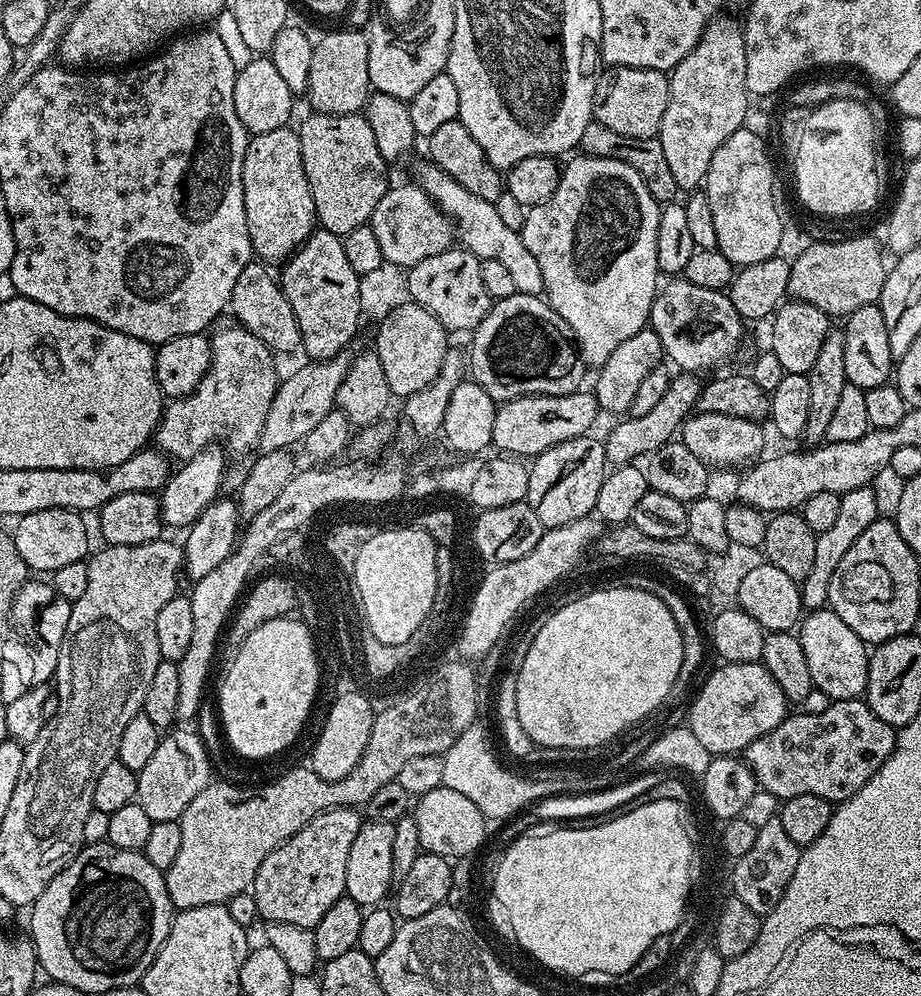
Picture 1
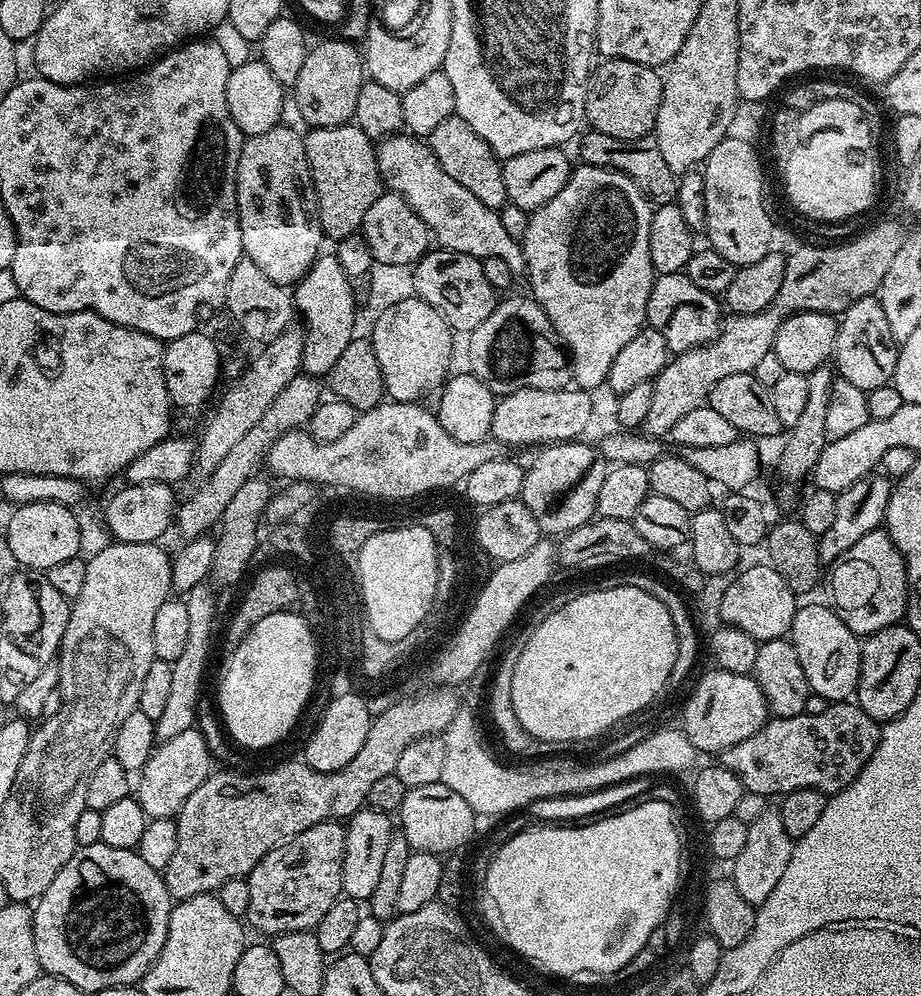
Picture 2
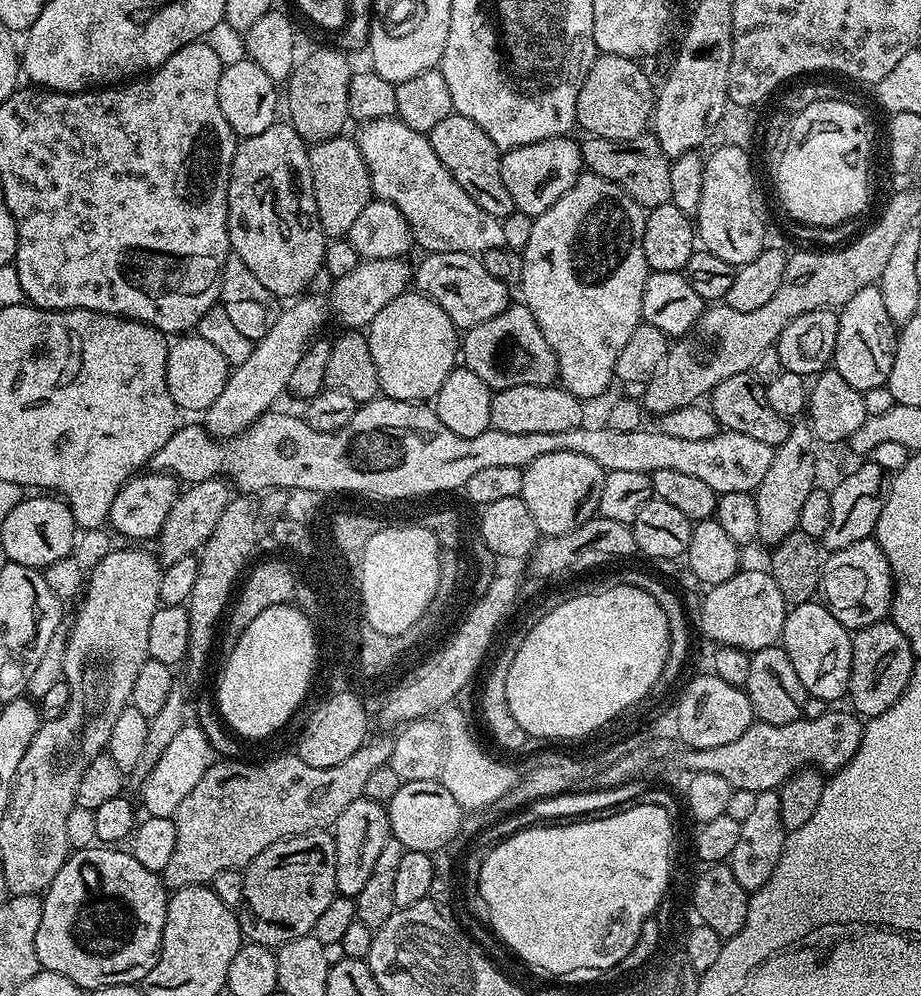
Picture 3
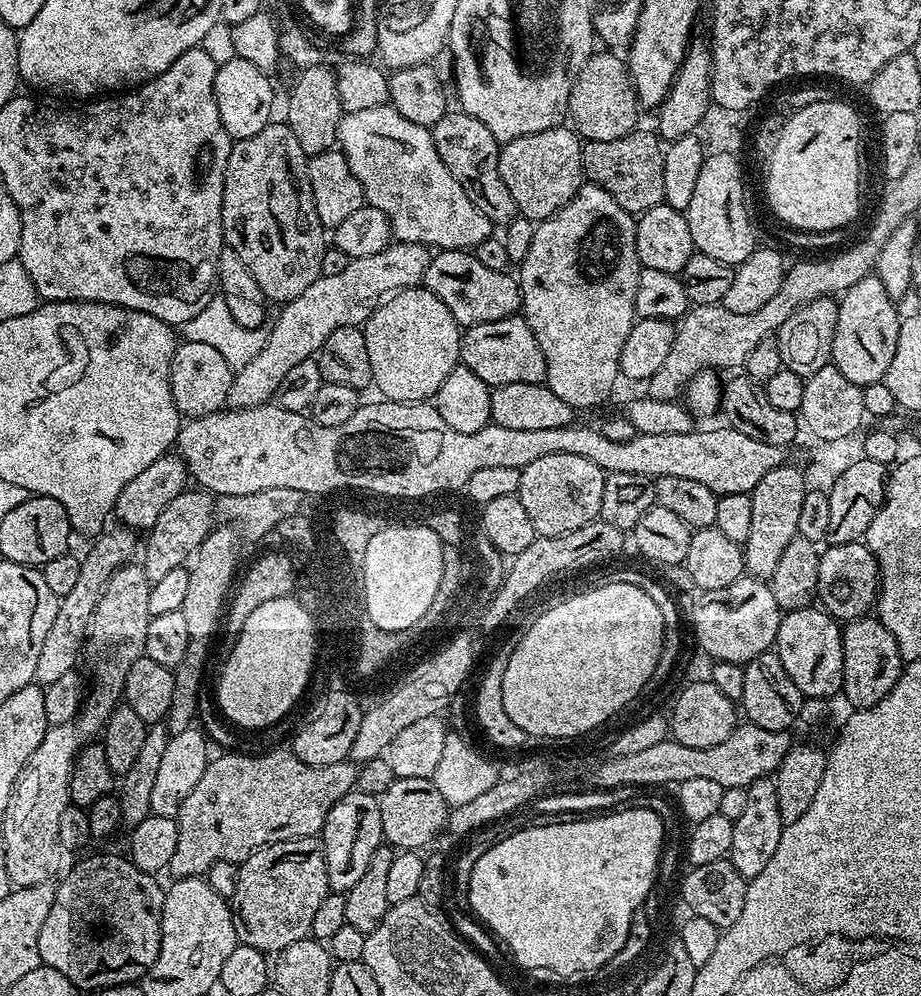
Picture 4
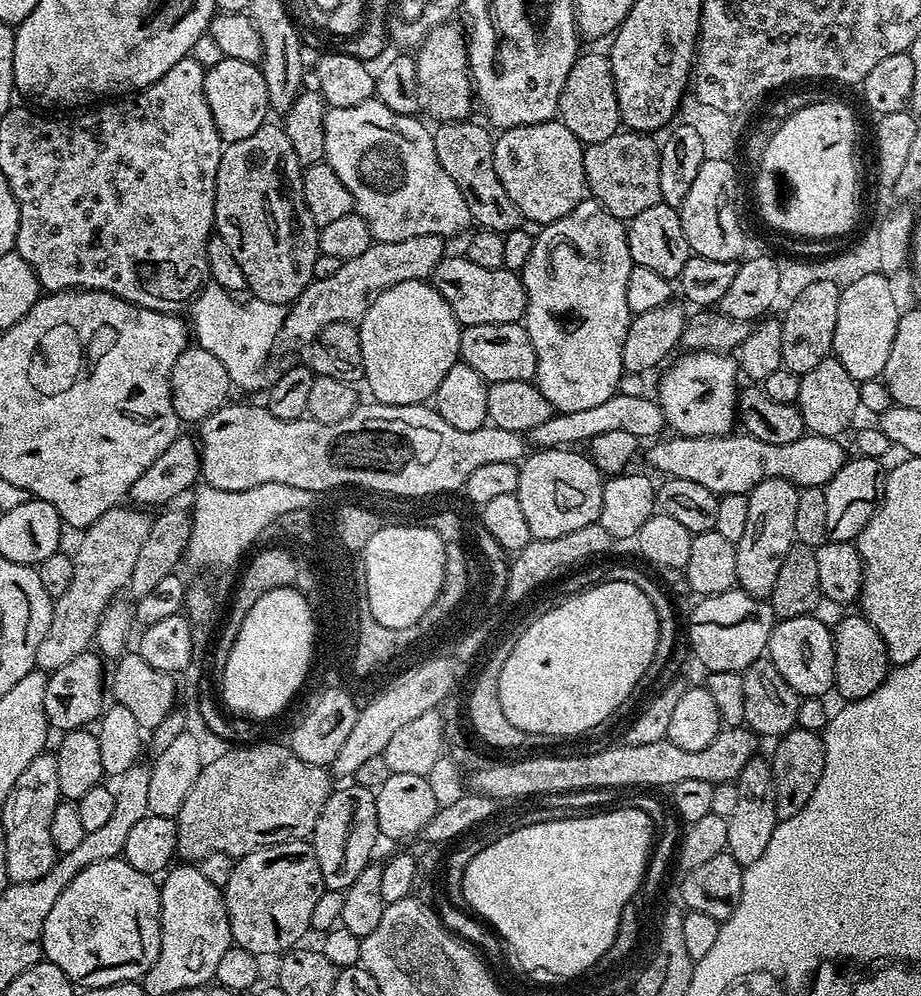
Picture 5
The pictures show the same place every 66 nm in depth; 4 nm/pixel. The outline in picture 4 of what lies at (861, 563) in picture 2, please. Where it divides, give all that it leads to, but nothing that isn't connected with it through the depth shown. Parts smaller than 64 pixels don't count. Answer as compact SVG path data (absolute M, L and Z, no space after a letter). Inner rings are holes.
M834 544L821 551L816 595L829 616L835 616L840 622L847 622L869 615L873 611L879 591L880 571L872 549L867 544Z

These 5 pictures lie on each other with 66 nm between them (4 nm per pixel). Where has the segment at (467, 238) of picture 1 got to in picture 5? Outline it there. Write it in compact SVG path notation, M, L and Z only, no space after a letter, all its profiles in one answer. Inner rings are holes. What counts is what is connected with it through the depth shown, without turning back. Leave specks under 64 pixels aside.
M373 98L366 102L358 102L358 106L328 108L324 114L324 133L326 134L324 160L332 167L334 174L338 174L338 178L342 178L346 190L350 190L354 211L370 226L373 241L402 242L405 238L418 238L418 234L434 234L435 236L451 238L451 236L458 235L459 232L465 231L464 233L467 233L469 231L468 224L471 225L473 219L466 206L466 198L462 198L462 190L458 190L458 186L454 186L454 178L450 178L450 174L446 174L446 170L442 170L442 166L438 162L438 154L434 154L432 132L420 121L420 118L398 114L394 110L390 110L390 106L386 106L381 100Z

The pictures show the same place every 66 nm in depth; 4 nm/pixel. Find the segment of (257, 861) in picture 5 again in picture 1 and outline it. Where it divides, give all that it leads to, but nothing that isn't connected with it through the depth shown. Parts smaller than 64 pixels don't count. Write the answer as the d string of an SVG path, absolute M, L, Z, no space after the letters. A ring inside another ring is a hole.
M331 808L320 812L298 834L294 834L285 844L268 855L258 866L256 877L250 889L254 902L258 906L258 917L261 921L277 924L286 922L290 926L302 926L315 929L318 922L322 922L322 914L334 906L341 896L345 895L346 862L350 859L350 846L354 846L354 838L358 838L358 830L362 823L362 816L354 808Z

